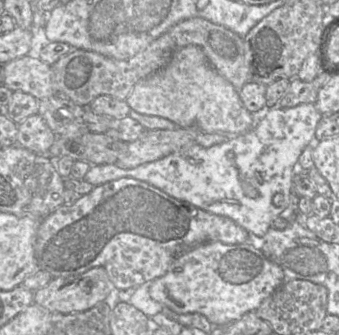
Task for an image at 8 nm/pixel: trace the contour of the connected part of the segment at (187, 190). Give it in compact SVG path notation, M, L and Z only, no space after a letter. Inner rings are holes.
M302 103L292 108L273 106L251 130L232 136L224 143L207 148L194 145L133 169L119 168L116 164L91 165L84 180L94 186L122 177L145 181L180 201L232 219L248 231L250 240L261 239L271 228L272 221L290 205L299 156L306 146L315 142L316 128L322 117L312 103ZM243 184L253 186L257 196L246 196ZM277 193L284 196L279 207L272 201Z

